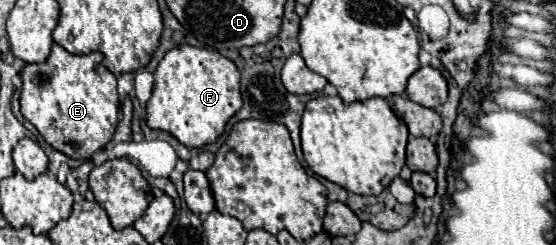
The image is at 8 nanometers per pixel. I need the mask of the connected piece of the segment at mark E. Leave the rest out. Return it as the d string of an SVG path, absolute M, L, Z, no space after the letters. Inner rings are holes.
M54 44L48 60L44 64L26 64L22 70L22 90L20 90L20 112L36 126L42 138L62 154L78 160L90 160L94 152L102 150L114 136L118 124L118 92L116 76L104 66L104 56L92 52L88 56L76 56L66 52L62 46Z

